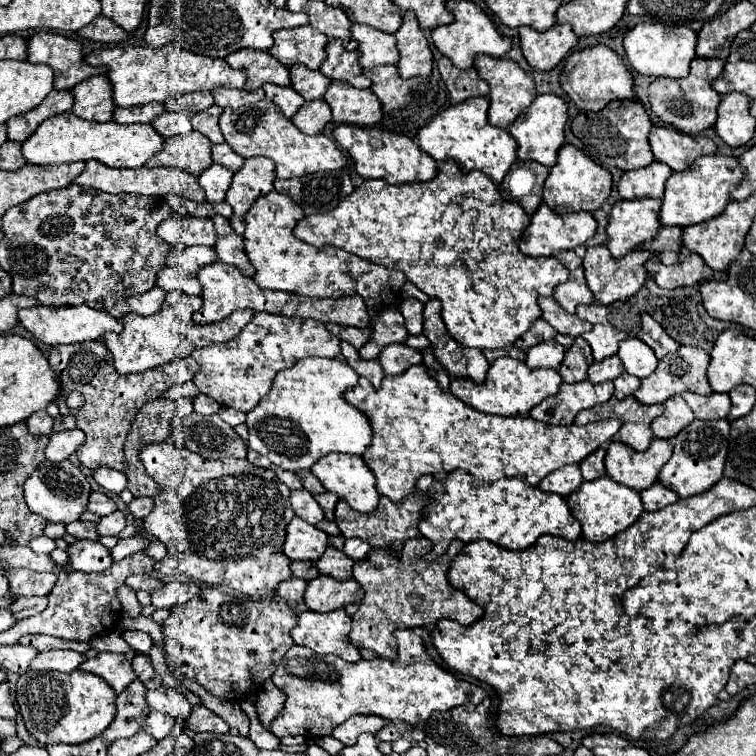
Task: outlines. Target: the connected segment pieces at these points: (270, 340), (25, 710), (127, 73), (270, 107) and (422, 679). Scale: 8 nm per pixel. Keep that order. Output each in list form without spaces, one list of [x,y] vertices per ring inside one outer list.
[[[254,313],[250,325],[246,325],[232,341],[214,343],[192,353],[200,365],[194,383],[204,395],[218,401],[222,407],[234,407],[248,413],[270,391],[278,371],[292,367],[296,361],[310,355],[336,357],[338,353],[340,339],[316,319]]]
[[[80,669],[72,673],[28,671],[16,683],[16,701],[26,729],[40,745],[84,743],[98,737],[116,715],[114,689],[98,675]]]
[[[174,43],[158,49],[140,45],[116,45],[92,51],[86,55],[86,63],[91,66],[108,65],[108,79],[114,87],[114,101],[118,107],[138,107],[152,101],[166,101],[168,97],[192,93],[200,89],[214,91],[216,87],[242,89],[246,83],[246,73],[232,69],[224,59],[212,59],[206,55],[190,53]]]
[[[262,99],[250,107],[240,107],[238,111],[224,109],[220,117],[220,127],[226,143],[244,159],[264,155],[276,163],[276,177],[278,179],[292,179],[302,177],[316,171],[336,171],[348,165],[348,157],[344,151],[326,135],[306,135],[302,133],[292,119],[284,117],[276,103]]]
[[[412,629],[396,631],[398,635],[398,659],[374,659],[348,663],[336,655],[318,655],[306,647],[294,645],[292,659],[284,663],[274,673],[274,685],[280,687],[288,699],[284,711],[272,721],[272,731],[276,737],[302,735],[302,737],[324,737],[332,729],[344,723],[356,713],[380,715],[388,721],[402,719],[410,725],[426,721],[432,711],[448,711],[466,703],[480,703],[488,697],[488,691],[470,681],[458,679],[444,667],[440,667],[426,651],[422,637]]]

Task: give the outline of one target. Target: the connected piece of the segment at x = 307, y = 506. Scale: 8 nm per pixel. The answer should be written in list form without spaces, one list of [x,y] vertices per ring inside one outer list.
[[[300,489],[300,491],[292,491],[290,493],[290,503],[292,503],[292,509],[294,513],[304,519],[306,523],[310,525],[316,525],[324,519],[324,513],[318,505],[318,501],[314,499],[312,493],[308,493],[306,489]]]

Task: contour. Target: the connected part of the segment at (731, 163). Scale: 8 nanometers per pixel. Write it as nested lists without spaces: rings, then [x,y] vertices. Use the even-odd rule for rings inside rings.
[[[702,155],[698,157],[686,171],[672,173],[666,181],[666,193],[660,209],[662,225],[678,225],[688,227],[702,221],[708,221],[720,215],[730,203],[730,193],[738,189],[742,181],[742,169],[736,157],[728,155]]]

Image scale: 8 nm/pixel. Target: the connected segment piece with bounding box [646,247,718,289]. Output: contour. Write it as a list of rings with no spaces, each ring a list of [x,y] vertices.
[[[682,247],[680,261],[676,265],[666,267],[650,259],[646,263],[646,269],[662,289],[676,289],[684,285],[696,285],[706,279],[718,279],[718,275],[704,263],[704,259],[686,247]]]

